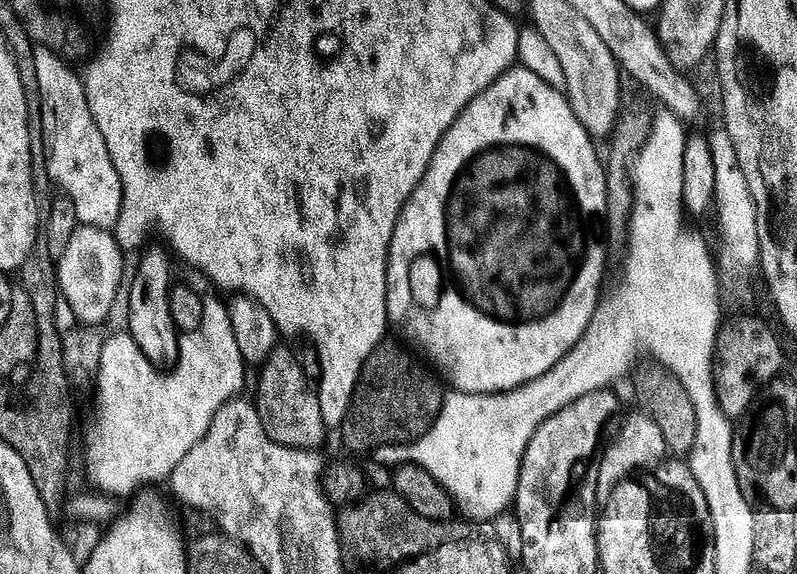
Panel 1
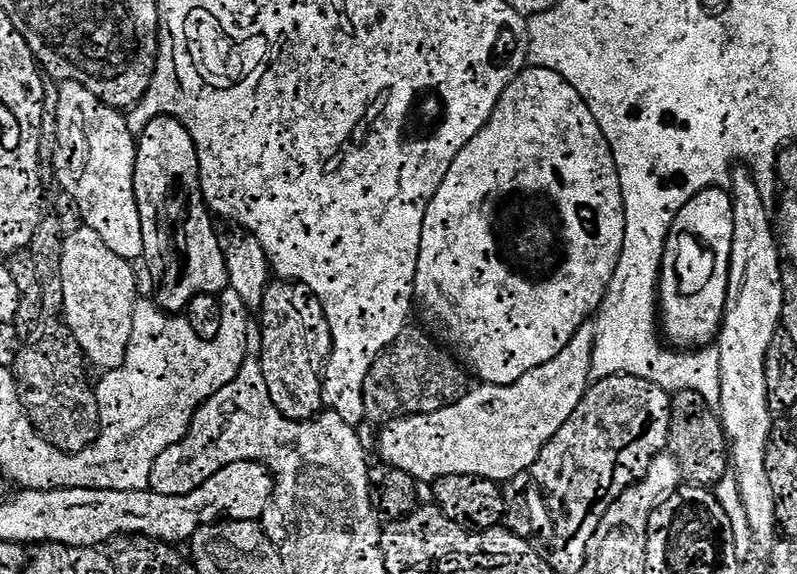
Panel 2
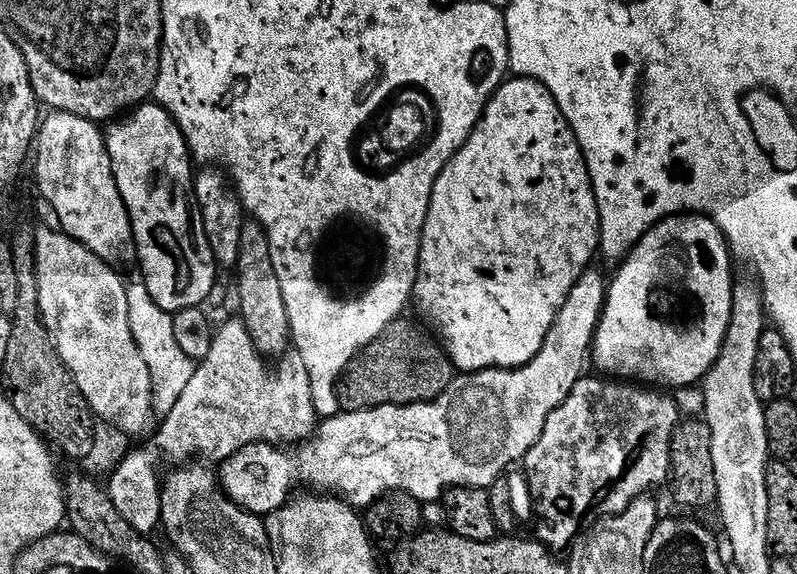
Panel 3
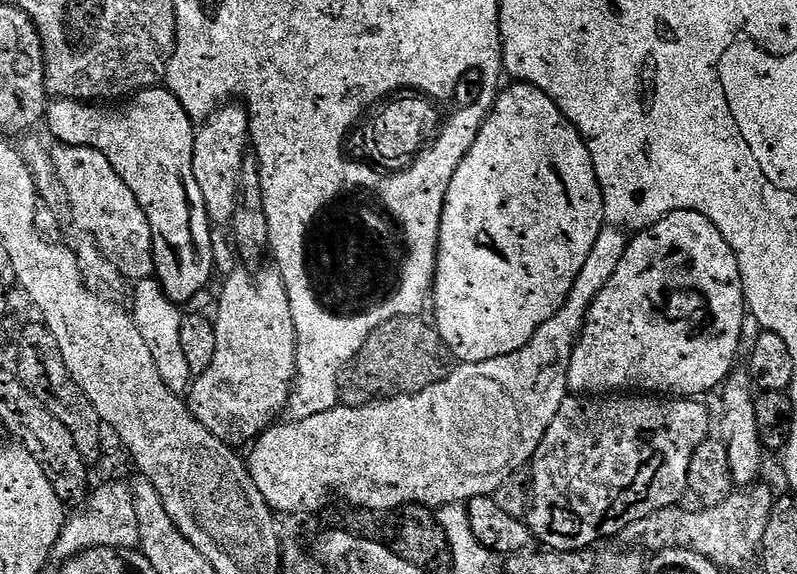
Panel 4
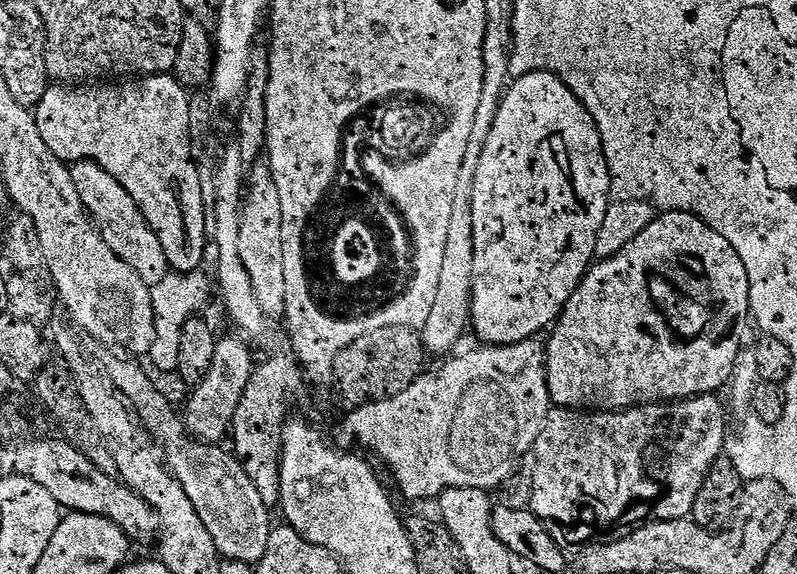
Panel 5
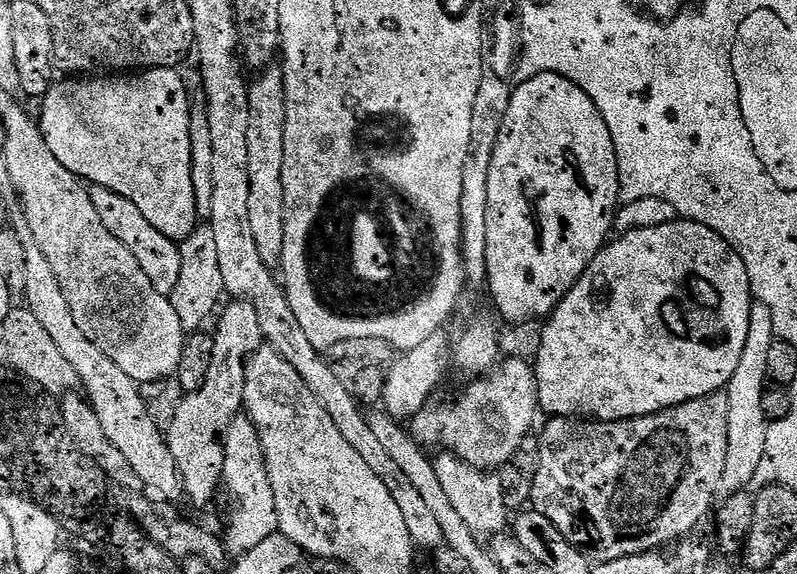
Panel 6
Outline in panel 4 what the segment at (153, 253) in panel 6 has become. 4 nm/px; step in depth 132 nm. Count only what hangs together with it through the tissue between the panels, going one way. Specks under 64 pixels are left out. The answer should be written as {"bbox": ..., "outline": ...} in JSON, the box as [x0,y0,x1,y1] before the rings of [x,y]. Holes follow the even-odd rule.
{"bbox":[51,143,156,282],"outline":[[[57,143],[51,149],[52,165],[56,171],[59,191],[64,191],[72,220],[84,231],[83,235],[96,245],[121,277],[129,282],[153,279],[156,263],[152,257],[150,222],[138,206],[138,198],[130,194],[126,182],[118,178],[114,166],[102,154],[86,146]]]}

